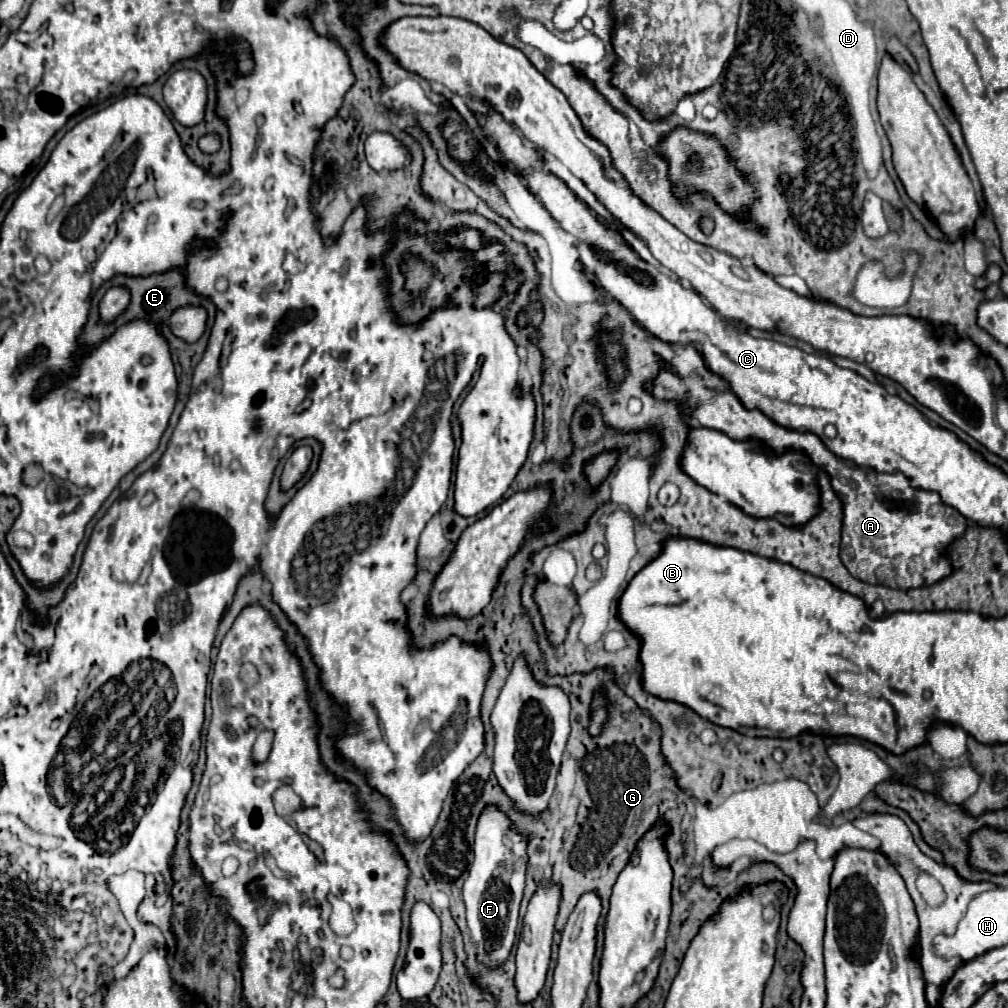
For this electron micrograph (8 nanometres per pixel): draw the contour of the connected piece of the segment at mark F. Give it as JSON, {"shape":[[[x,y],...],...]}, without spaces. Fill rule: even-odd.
{"shape":[[[488,804],[476,826],[474,842],[474,862],[470,874],[464,882],[464,902],[466,920],[472,932],[472,940],[478,944],[478,958],[486,966],[502,964],[514,946],[518,908],[524,892],[524,872],[526,872],[526,838],[512,830],[510,818],[494,804]]]}

